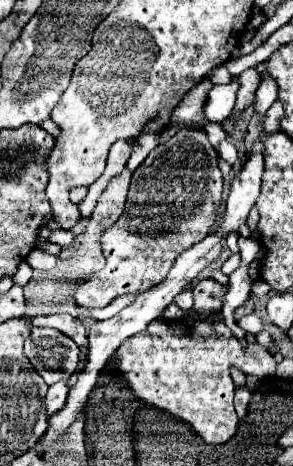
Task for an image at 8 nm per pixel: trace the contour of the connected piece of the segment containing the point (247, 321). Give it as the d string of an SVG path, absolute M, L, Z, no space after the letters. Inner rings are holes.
M255 314L243 316L241 320L237 320L237 324L239 324L241 328L245 328L245 332L251 332L251 334L257 334L257 332L263 330L263 322L261 322L261 318L255 316Z

